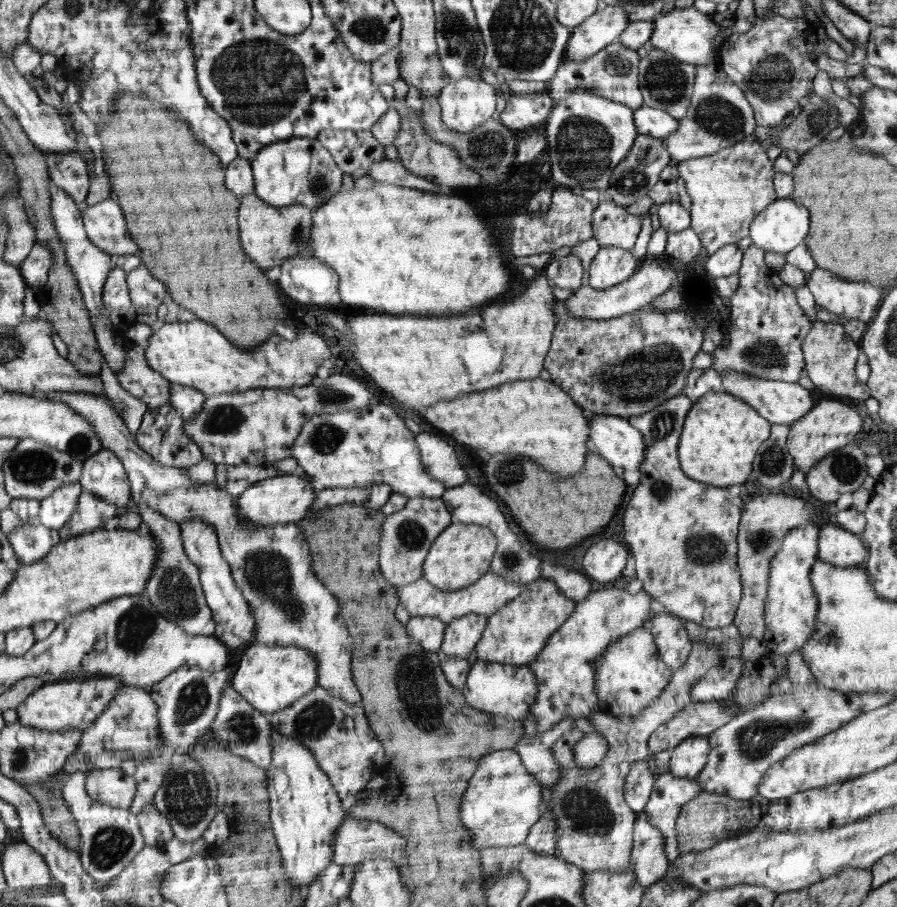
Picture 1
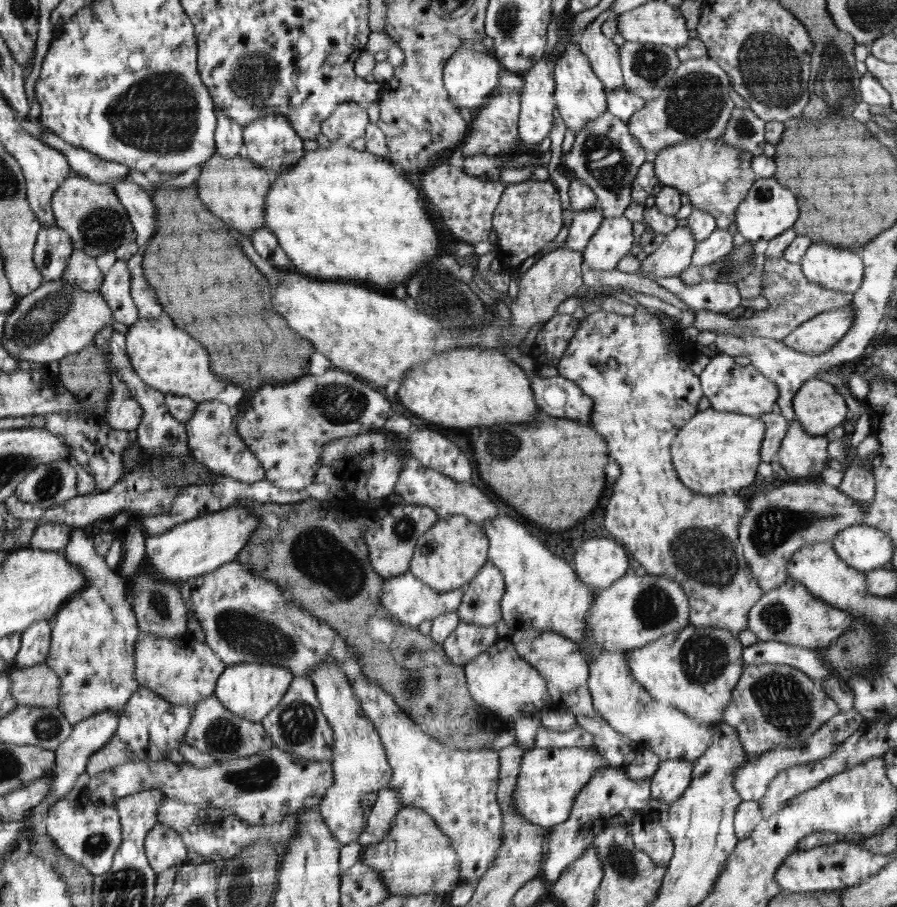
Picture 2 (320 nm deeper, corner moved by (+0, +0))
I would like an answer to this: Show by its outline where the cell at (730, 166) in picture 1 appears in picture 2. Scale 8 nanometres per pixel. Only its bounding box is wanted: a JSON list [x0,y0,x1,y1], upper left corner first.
[654,137,758,229]

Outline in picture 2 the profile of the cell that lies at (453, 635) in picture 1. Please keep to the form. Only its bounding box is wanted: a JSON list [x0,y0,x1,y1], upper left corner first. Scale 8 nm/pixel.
[456,562,504,627]

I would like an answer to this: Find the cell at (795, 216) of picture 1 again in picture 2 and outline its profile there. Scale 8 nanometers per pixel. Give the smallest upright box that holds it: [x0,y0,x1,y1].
[736,177,798,242]

